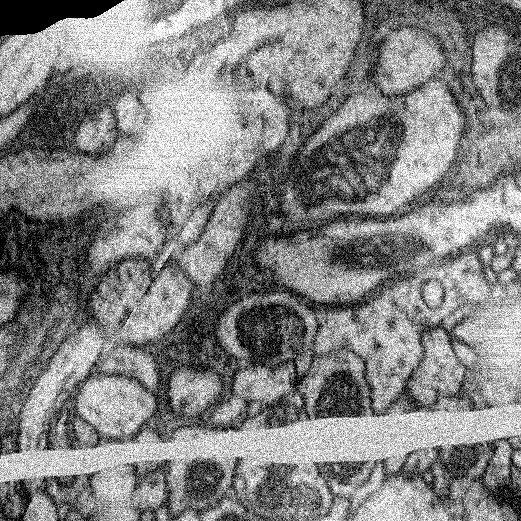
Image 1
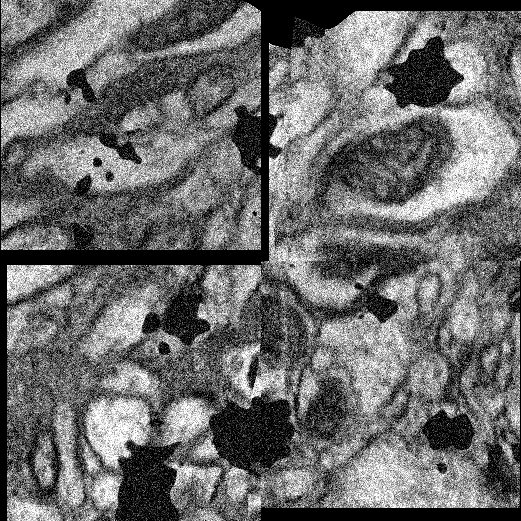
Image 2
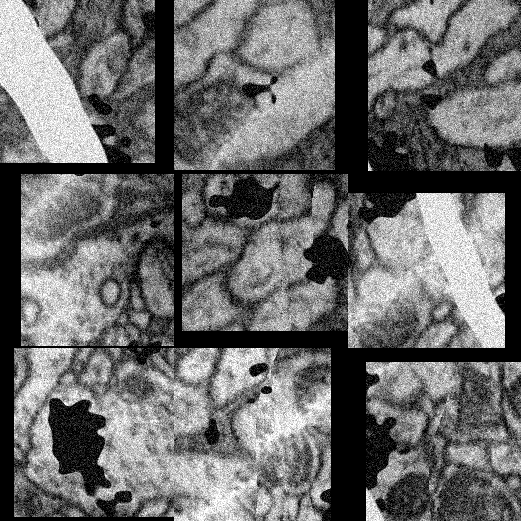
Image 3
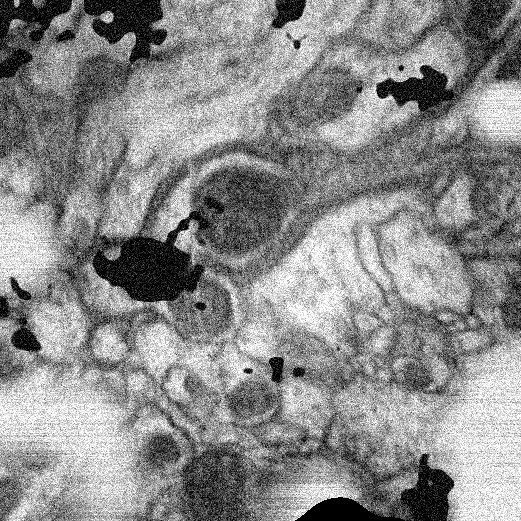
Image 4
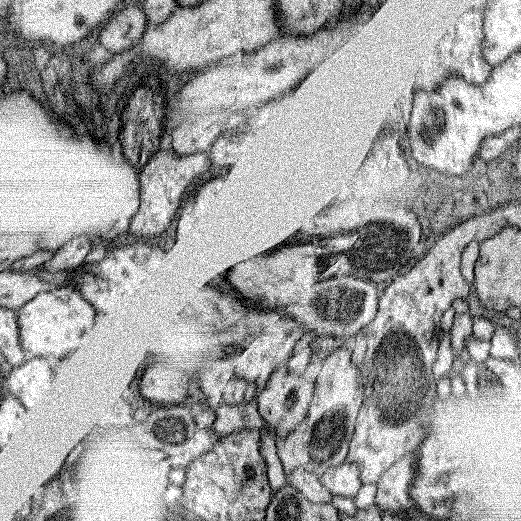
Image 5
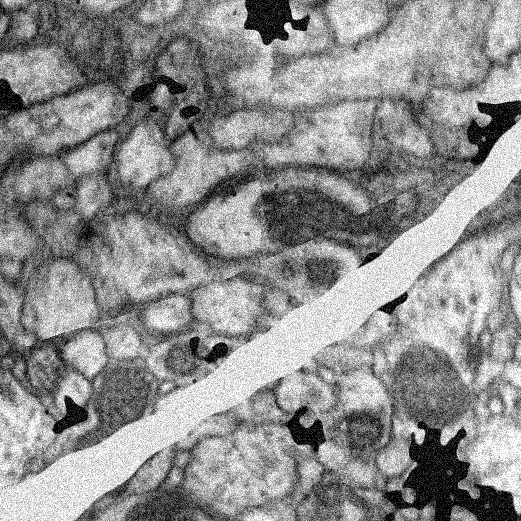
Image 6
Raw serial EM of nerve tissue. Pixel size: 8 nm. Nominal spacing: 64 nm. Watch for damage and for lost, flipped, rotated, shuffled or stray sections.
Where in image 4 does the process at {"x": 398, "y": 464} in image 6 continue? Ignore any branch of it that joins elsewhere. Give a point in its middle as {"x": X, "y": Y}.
{"x": 276, "y": 432}

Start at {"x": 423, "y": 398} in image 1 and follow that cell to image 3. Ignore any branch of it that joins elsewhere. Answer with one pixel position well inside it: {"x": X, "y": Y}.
{"x": 121, "y": 339}

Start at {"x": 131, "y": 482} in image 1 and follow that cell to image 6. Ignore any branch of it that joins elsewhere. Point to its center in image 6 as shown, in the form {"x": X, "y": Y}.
{"x": 84, "y": 352}

